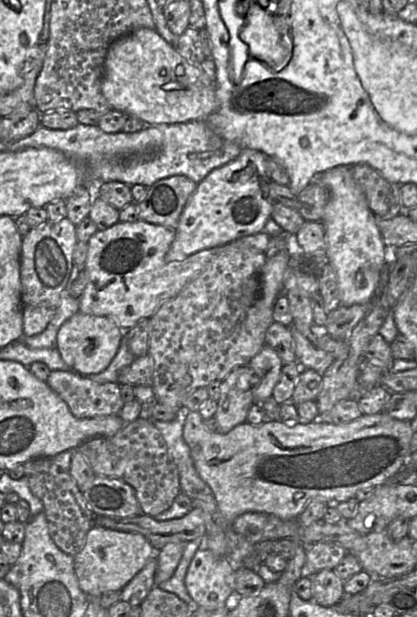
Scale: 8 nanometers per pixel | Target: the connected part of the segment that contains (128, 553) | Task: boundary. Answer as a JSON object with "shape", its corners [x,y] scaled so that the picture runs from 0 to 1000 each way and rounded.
{"shape":[[[223,851],[209,864],[199,888],[177,904],[189,951],[211,968],[242,968],[261,958],[290,958],[365,900],[369,888],[343,867]]]}

